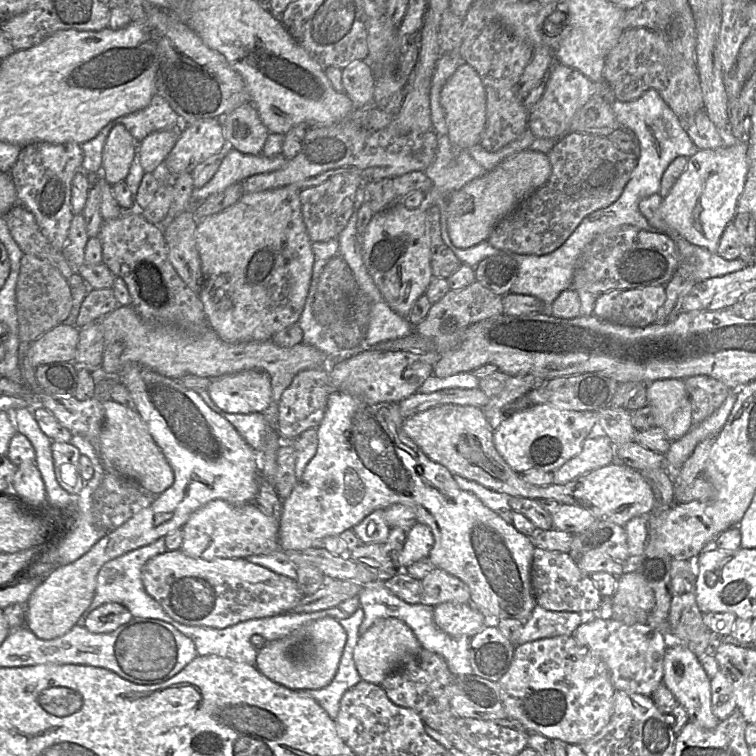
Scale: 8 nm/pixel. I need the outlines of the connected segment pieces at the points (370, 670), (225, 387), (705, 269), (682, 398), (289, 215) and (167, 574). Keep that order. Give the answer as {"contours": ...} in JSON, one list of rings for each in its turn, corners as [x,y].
{"contours":[[[[387,617],[378,619],[360,635],[353,659],[363,681],[381,685],[390,673],[417,656],[421,649],[420,642],[406,623],[398,618]]],[[[245,370],[211,379],[207,392],[227,413],[263,413],[272,402],[271,380],[262,370]]],[[[679,236],[671,238],[674,240],[681,257],[681,263],[676,274],[678,273],[684,279],[694,279],[701,282],[740,271],[747,266],[744,261],[738,258],[724,259],[718,253],[711,253]]],[[[668,378],[647,385],[647,401],[651,407],[655,426],[661,428],[672,441],[686,435],[693,427],[692,407],[683,379]]],[[[285,186],[254,193],[243,193],[239,200],[232,206],[197,222],[195,241],[203,274],[203,284],[198,292],[198,296],[203,305],[209,326],[222,340],[233,343],[271,340],[276,332],[298,321],[309,292],[314,264],[314,253],[311,246],[312,240],[308,235],[302,215],[299,196],[300,190],[302,189]]],[[[180,549],[176,551],[166,551],[163,554],[156,555],[149,559],[142,568],[142,582],[146,592],[155,599],[164,609],[164,611],[174,620],[192,626],[204,626],[213,628],[226,628],[251,619],[273,617],[291,611],[303,598],[302,592],[295,579],[291,579],[285,575],[277,574],[265,567],[251,563],[246,559],[224,559],[218,558],[213,560],[205,560],[202,558],[193,558],[184,554]]]]}

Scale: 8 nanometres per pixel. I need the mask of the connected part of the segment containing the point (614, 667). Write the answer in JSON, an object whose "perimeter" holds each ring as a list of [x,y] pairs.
{"perimeter":[[[597,616],[581,624],[572,635],[606,663],[616,691],[652,696],[653,691],[663,683],[664,657],[670,642],[657,626],[647,623],[628,625]]]}

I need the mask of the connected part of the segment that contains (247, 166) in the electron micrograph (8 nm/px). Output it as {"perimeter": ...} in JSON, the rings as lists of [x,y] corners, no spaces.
{"perimeter":[[[226,148],[220,166],[214,176],[204,186],[192,191],[192,205],[206,199],[226,187],[241,183],[246,178],[281,169],[286,163],[282,154],[266,157],[264,154],[244,154],[234,148]]]}

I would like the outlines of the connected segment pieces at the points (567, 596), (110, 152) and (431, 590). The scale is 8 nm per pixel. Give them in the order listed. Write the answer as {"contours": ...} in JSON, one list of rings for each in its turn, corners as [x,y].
{"contours":[[[[535,548],[531,566],[531,581],[537,604],[549,611],[597,612],[605,600],[591,576],[577,565],[577,558],[569,553]]],[[[118,124],[112,128],[103,147],[101,171],[101,176],[110,185],[125,181],[137,145],[123,125]]],[[[435,568],[421,583],[421,604],[435,607],[443,603],[470,603],[468,586],[442,569]]]]}

